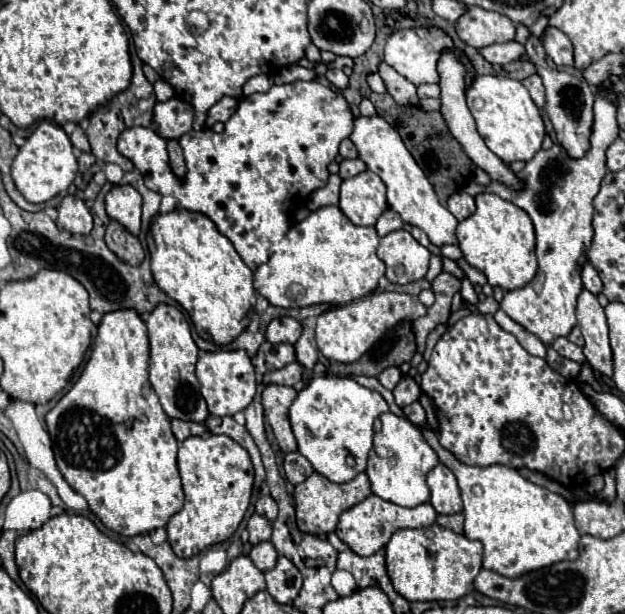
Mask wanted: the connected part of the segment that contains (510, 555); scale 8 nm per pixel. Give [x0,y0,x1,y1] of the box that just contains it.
[416,426,580,578]

